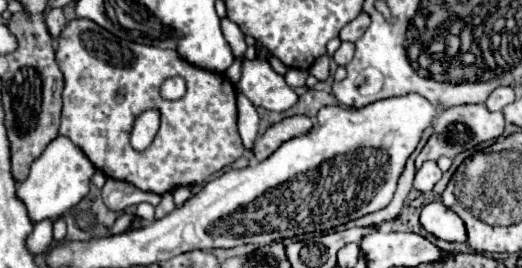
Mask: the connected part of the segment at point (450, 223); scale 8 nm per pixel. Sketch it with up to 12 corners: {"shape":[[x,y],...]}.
{"shape":[[440,200],[420,212],[422,228],[446,242],[466,242],[460,216]]}

